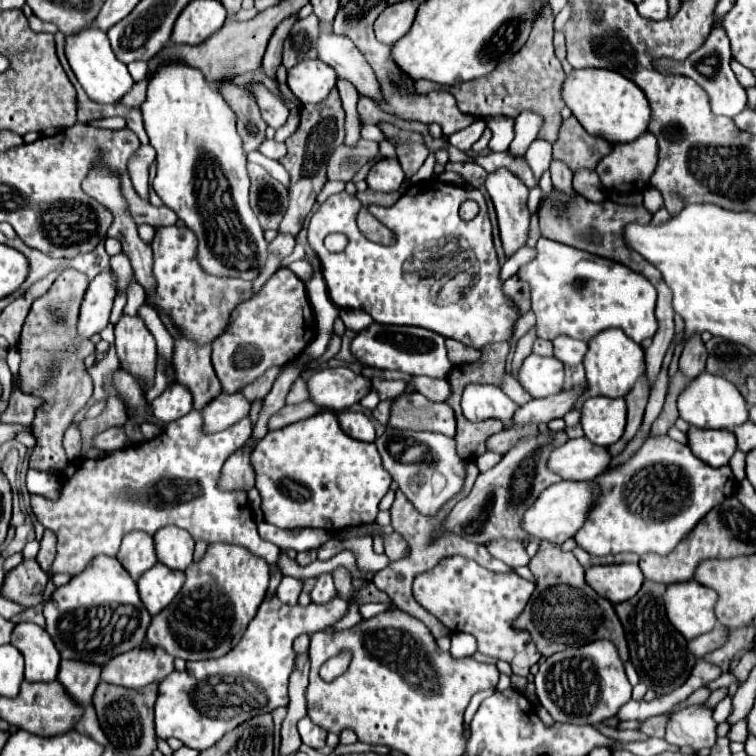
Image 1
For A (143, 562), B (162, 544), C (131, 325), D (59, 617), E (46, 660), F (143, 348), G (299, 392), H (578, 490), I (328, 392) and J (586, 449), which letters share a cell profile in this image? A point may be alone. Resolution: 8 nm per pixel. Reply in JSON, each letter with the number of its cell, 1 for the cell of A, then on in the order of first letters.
{"A":1,"B":2,"C":3,"D":4,"E":5,"F":3,"G":6,"H":7,"I":8,"J":9}

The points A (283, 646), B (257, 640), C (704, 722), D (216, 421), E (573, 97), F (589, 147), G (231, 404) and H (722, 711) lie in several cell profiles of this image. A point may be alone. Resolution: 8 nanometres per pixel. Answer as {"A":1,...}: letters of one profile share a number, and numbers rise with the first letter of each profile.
{"A":1,"B":1,"C":2,"D":3,"E":4,"F":5,"G":3,"H":6}

